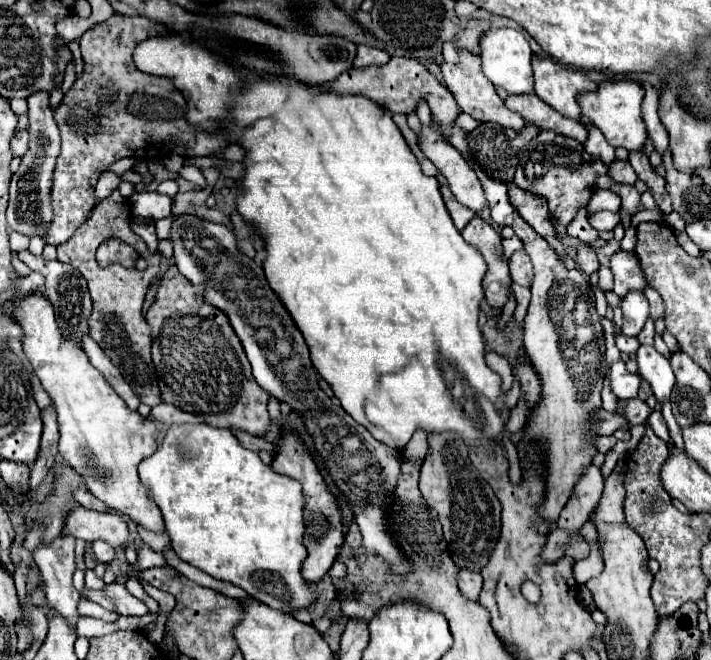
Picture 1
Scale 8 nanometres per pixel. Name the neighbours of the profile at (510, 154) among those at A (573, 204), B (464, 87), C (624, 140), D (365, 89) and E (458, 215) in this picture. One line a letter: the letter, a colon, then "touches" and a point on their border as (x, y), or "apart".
A: touches (518, 153)
B: touches (504, 126)
C: apart
D: touches (467, 144)
E: apart

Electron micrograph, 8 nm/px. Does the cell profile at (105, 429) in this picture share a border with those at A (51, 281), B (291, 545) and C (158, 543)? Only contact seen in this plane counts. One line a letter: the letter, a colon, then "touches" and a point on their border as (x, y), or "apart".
A: touches (57, 322)
B: touches (146, 489)
C: touches (156, 532)

